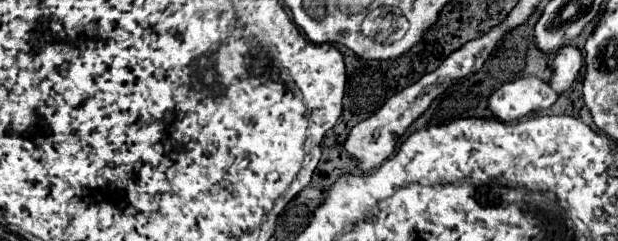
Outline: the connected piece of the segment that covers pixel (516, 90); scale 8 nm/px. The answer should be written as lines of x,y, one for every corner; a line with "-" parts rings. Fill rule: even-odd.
529,76
503,84
491,98
489,110
503,122
543,112
555,104
559,94
541,78

